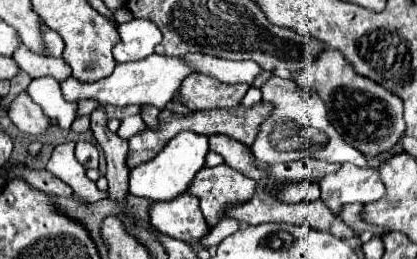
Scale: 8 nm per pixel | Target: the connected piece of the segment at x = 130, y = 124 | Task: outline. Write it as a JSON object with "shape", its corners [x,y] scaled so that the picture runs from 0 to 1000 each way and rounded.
{"shape":[[[329,440],[329,448],[309,448],[309,456],[300,456],[300,463],[290,471],[281,517],[285,517],[295,541],[309,541],[314,525],[338,517],[343,502],[353,502],[353,479],[348,479],[343,456]]]}

